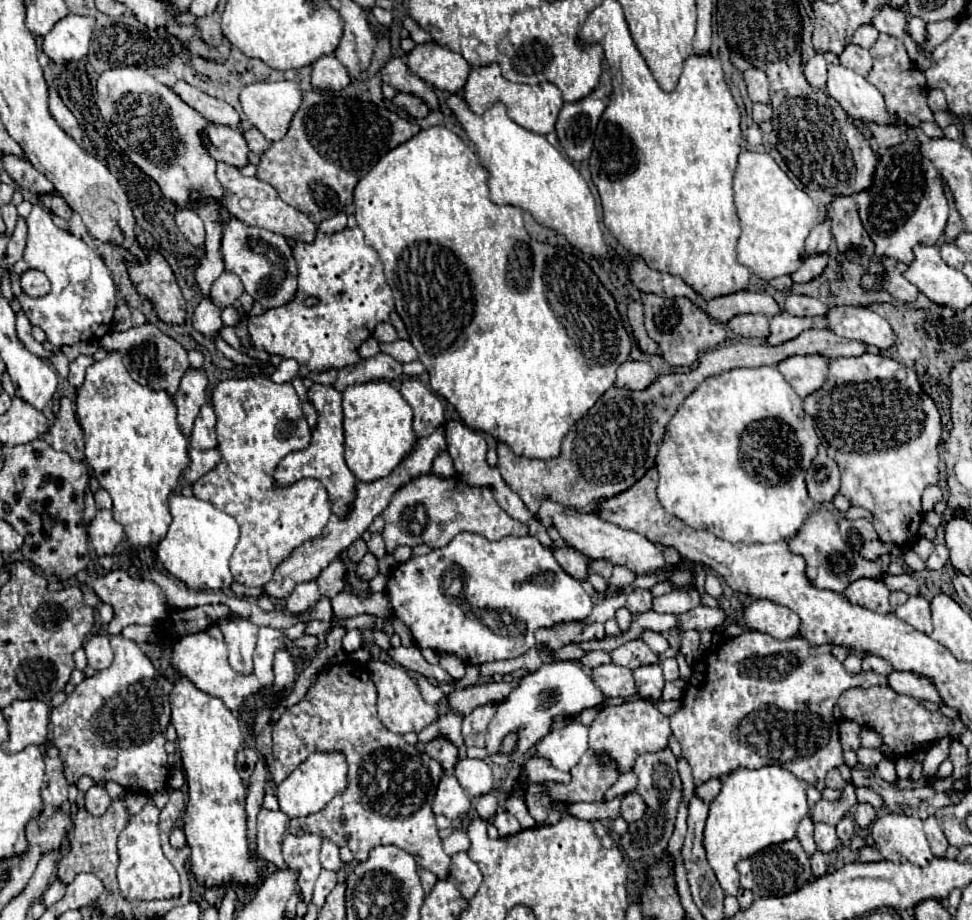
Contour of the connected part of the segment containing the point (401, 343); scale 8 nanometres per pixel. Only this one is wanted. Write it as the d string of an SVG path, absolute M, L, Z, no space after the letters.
M396 340L392 344L380 344L380 350L390 354L394 360L406 364L406 362L414 362L418 360L418 354L414 350L414 346L408 340Z

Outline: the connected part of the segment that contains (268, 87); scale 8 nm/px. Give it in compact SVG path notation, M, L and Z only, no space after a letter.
M280 80L280 82L260 82L260 84L250 84L244 86L240 92L240 104L242 110L246 114L246 118L250 120L252 126L256 126L270 142L284 138L292 116L296 114L296 110L300 108L302 102L302 92L294 82L288 80Z

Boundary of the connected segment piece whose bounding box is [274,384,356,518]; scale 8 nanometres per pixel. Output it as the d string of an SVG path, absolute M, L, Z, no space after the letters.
M314 384L308 390L308 400L314 404L316 412L318 412L318 424L312 430L312 442L308 448L304 450L296 450L290 452L276 468L274 472L274 484L278 488L288 488L298 480L304 478L316 478L320 480L330 496L332 502L332 512L338 518L346 518L354 500L356 500L356 478L354 474L348 470L346 462L344 462L344 430L342 430L342 394L338 390L334 390L332 386L322 386L322 384Z

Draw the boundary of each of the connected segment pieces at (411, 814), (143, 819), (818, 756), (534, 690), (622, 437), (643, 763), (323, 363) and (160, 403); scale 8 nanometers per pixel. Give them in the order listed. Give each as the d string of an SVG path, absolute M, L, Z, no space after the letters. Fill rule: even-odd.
M342 662L320 672L306 698L288 708L274 724L272 738L274 748L266 758L266 766L276 784L312 752L342 750L350 766L346 792L312 816L292 818L290 834L318 834L338 846L346 842L358 862L364 862L368 852L378 844L396 844L414 854L418 866L434 872L438 880L448 878L450 856L442 850L432 812L434 794L444 770L438 760L418 752L378 720L376 686L366 670Z
M144 806L138 814L130 818L130 824L122 830L118 838L120 866L118 866L118 884L122 896L128 900L154 900L154 898L176 898L180 890L180 878L170 860L164 856L160 848L160 832L158 832L158 814L156 806Z
M746 630L738 638L724 640L720 646L720 656L710 656L710 660L702 660L692 666L692 676L688 678L688 688L682 696L682 706L670 716L670 726L682 746L682 754L692 766L696 786L712 778L722 778L738 766L758 768L768 764L778 764L790 770L796 778L816 784L826 776L828 770L842 764L844 752L840 746L840 730L838 720L834 718L834 706L842 692L856 686L888 686L888 678L864 670L858 674L846 672L842 662L832 654L832 644L810 646L810 642L802 636L776 640L770 634Z
M570 660L542 664L540 670L522 678L522 684L512 690L504 704L498 704L498 710L486 732L486 760L500 768L508 768L510 764L520 762L528 750L550 732L552 718L562 720L568 716L578 716L582 710L600 704L602 698L604 696L594 686L590 672L580 662Z
M804 330L798 338L784 342L780 346L750 346L750 344L730 344L706 352L698 366L686 374L660 376L654 386L632 392L626 388L612 386L604 396L582 416L576 426L562 440L562 452L558 458L550 460L530 460L516 456L504 442L498 442L498 470L512 492L516 492L532 514L544 500L558 502L566 508L574 508L582 514L598 512L598 502L614 498L620 492L632 488L650 468L656 464L658 448L664 440L664 430L670 418L676 414L682 400L708 376L718 376L732 368L758 368L780 364L790 356L862 356L866 344L840 338L830 330Z
M664 748L660 752L646 752L638 756L634 764L634 774L638 776L638 788L636 792L646 800L648 810L644 818L638 824L632 824L628 832L622 836L622 848L630 860L638 860L644 856L656 856L666 850L668 840L674 830L674 818L676 818L676 808L682 798L682 786L680 786L680 776L676 770L676 758L670 748Z
M358 226L334 234L318 230L312 244L296 242L292 252L298 264L298 292L286 306L270 308L248 320L254 348L292 358L316 374L358 364L362 360L358 348L374 334L378 324L388 322L394 310L392 290L384 278L378 252L364 246L364 232ZM310 296L318 298L318 304L306 308L304 300Z
M108 354L104 360L94 362L86 370L86 380L78 388L76 396L76 416L84 430L84 454L88 464L94 470L98 484L110 492L114 500L114 520L124 526L128 548L134 554L142 554L148 548L156 548L166 536L172 514L168 508L168 498L178 486L182 468L190 464L188 460L188 440L180 432L176 422L176 406L166 392L152 392L146 386L140 386L126 372L120 354Z

